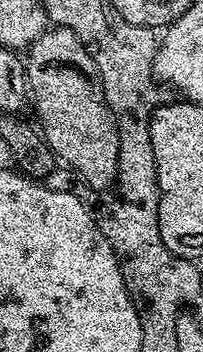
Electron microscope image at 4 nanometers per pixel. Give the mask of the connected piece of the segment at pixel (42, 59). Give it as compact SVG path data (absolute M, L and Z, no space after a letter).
M48 29L26 48L25 66L27 81L34 95L33 111L35 107L36 113L39 114L37 123L48 146L62 162L64 159L93 190L99 191L95 193L103 193L114 187L115 178L119 172L119 124L107 108L98 69L82 41L67 30Z

